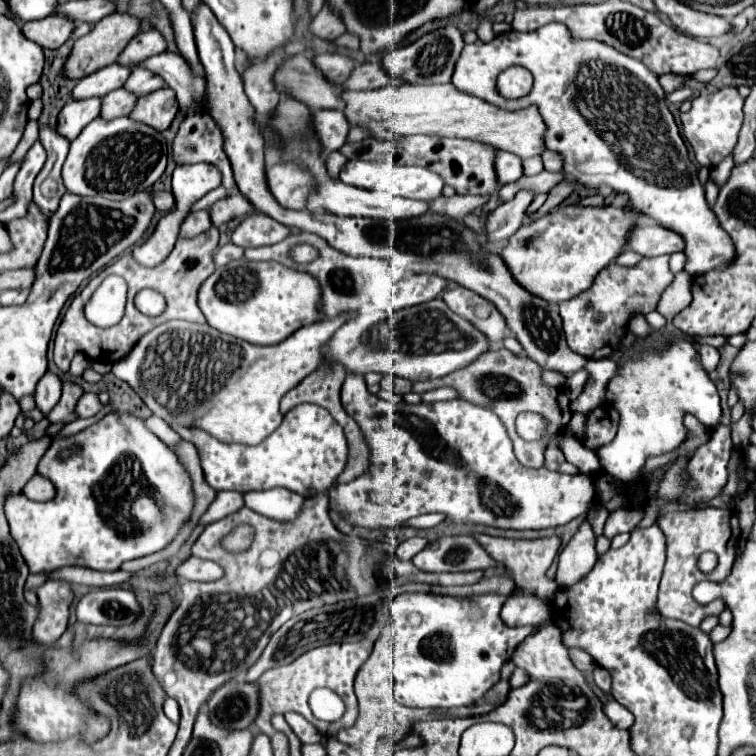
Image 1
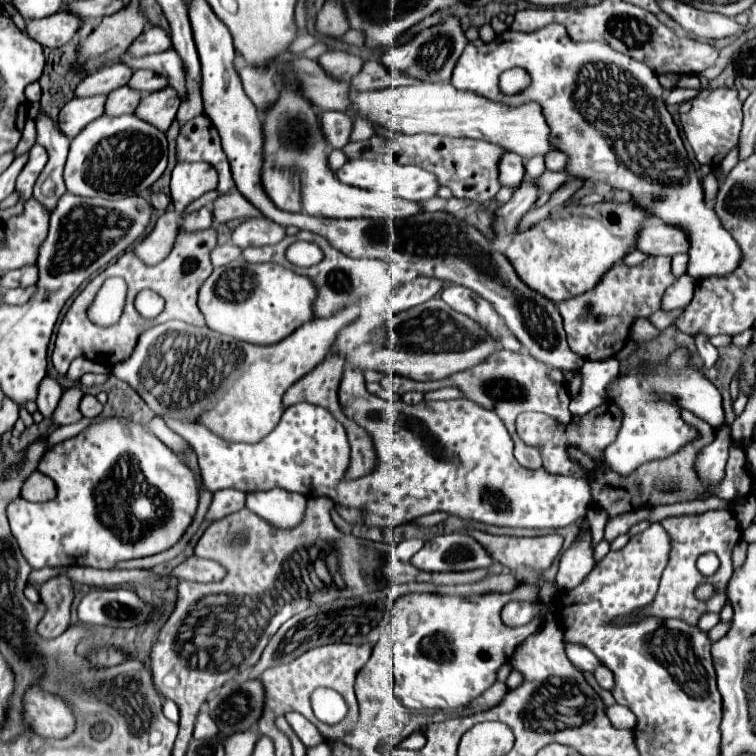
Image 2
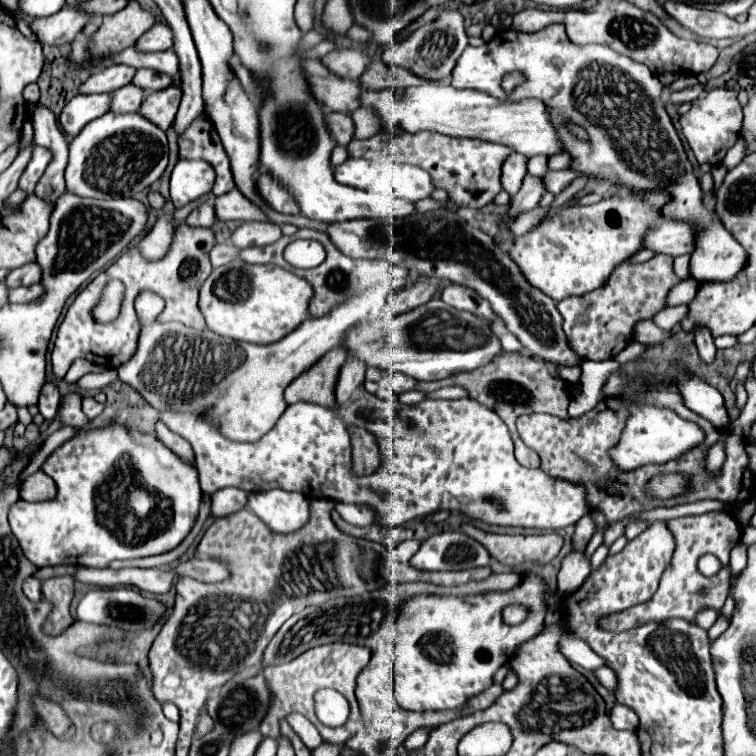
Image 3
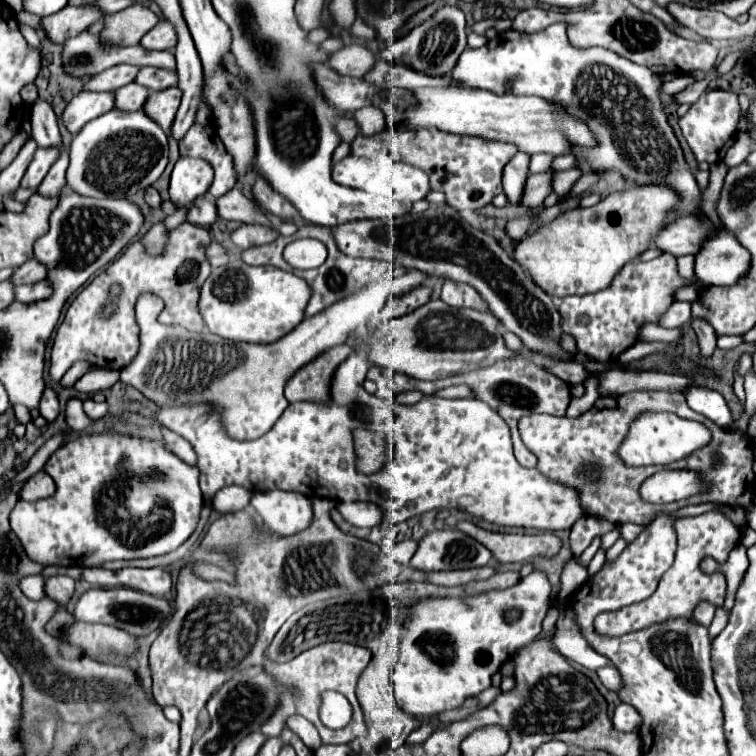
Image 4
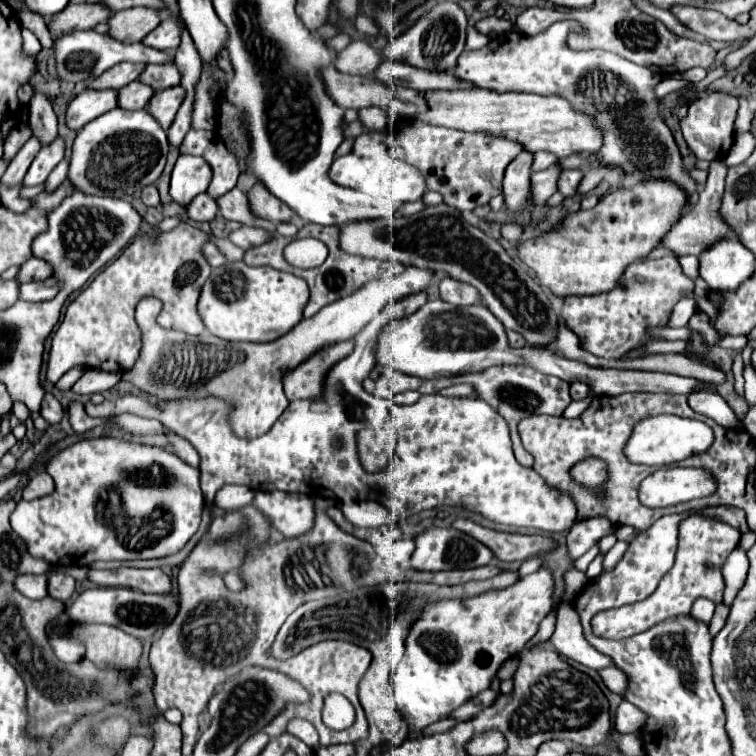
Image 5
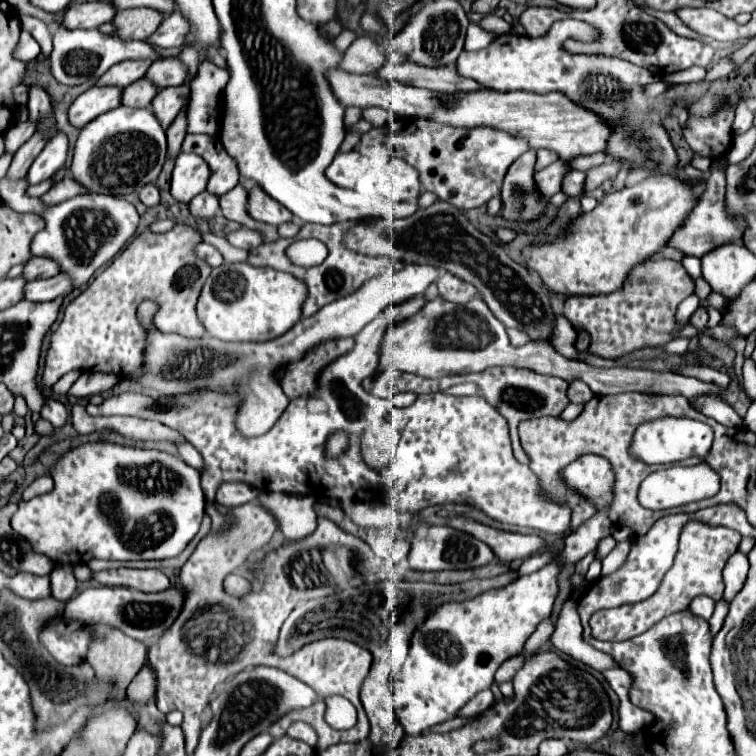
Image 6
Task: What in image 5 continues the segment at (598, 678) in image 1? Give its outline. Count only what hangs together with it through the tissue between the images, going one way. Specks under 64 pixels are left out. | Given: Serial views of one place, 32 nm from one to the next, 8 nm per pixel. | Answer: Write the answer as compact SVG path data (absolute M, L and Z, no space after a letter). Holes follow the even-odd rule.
M610 666L610 668L602 668L600 676L604 680L604 684L616 692L620 698L624 698L624 688L628 688L628 676L624 676L624 672L620 672L620 668Z

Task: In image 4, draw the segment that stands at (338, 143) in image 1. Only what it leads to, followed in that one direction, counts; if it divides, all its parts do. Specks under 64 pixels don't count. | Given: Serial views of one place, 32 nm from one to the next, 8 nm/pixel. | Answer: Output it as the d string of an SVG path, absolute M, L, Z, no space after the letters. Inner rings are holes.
M340 116L338 124L336 124L336 130L338 130L342 142L352 142L352 140L360 134L358 122L356 122L356 120L348 120L348 118L344 118L344 116Z

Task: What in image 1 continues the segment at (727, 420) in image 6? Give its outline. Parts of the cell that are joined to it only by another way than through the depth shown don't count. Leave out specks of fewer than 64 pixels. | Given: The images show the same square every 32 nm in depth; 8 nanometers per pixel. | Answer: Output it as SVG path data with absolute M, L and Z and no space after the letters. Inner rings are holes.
M672 340L666 352L658 356L640 354L636 360L618 368L616 376L606 386L606 398L608 404L620 410L620 428L616 438L598 452L604 472L620 480L634 480L650 456L676 450L688 438L688 430L682 422L684 412L692 412L710 428L720 424L722 408L718 390L694 358L696 348L690 342Z

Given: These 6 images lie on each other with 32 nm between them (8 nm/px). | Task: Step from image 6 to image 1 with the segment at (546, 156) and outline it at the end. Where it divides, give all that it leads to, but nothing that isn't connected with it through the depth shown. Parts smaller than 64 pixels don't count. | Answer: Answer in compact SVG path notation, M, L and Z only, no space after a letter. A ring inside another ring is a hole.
M540 156L524 160L522 166L524 166L524 174L526 174L526 176L536 176L536 174L540 174L540 172L544 170L544 164L542 164L542 158L540 158Z

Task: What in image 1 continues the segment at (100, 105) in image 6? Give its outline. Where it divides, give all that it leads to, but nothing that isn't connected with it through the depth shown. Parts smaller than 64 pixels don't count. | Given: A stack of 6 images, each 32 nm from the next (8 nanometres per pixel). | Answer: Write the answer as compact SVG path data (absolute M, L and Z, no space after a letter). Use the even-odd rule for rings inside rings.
M86 98L86 100L72 100L68 102L58 114L58 132L68 140L74 140L80 130L100 116L102 98Z

